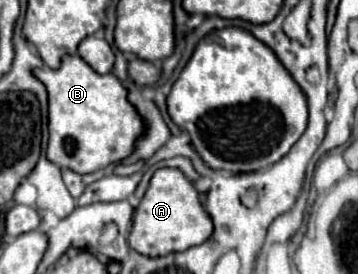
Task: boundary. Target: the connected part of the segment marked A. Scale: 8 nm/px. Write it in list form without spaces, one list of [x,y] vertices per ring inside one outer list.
[[[159,168],[153,174],[141,204],[135,208],[129,244],[143,256],[165,256],[203,244],[211,236],[211,232],[211,216],[205,210],[193,182],[187,180],[185,174],[177,168]]]

